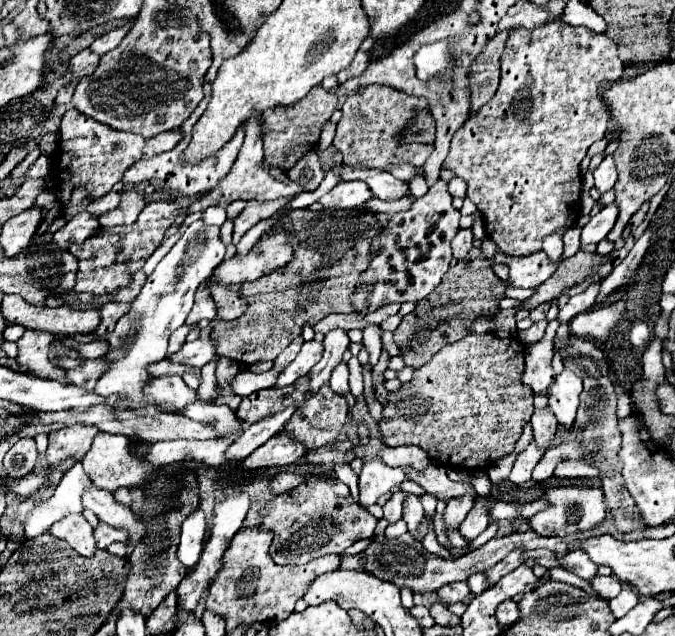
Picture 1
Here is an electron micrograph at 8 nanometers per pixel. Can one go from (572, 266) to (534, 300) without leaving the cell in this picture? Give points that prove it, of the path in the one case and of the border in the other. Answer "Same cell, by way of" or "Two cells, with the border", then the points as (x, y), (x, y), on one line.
Same cell, by way of (556, 286)

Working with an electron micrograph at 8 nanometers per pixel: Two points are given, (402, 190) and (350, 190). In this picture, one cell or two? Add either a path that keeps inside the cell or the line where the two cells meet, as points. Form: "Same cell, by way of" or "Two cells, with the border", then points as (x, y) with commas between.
Two cells, with the border (341, 180), (363, 181), (363, 183), (366, 183), (369, 186), (369, 189), (371, 190), (373, 197)

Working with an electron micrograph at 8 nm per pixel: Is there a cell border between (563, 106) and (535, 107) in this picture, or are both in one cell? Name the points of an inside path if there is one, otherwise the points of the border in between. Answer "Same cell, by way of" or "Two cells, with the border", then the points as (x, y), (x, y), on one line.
Same cell, by way of (549, 107)

